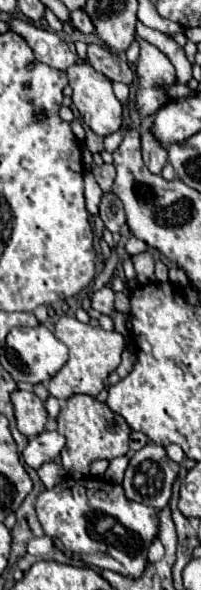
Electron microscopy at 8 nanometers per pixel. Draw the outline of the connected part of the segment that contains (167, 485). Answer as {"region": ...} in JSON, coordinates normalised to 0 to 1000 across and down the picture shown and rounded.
{"region":[[[731,751],[652,771],[612,829],[652,849],[811,863],[841,853],[851,825],[881,805],[891,788],[841,778],[821,758]]]}

